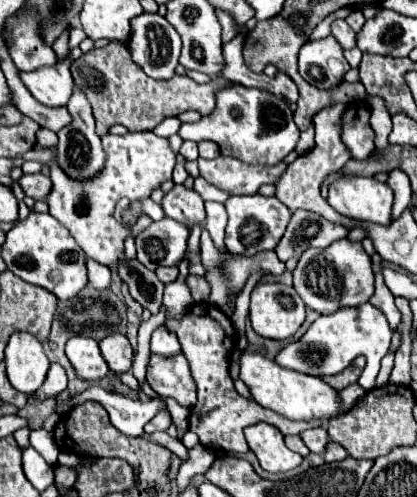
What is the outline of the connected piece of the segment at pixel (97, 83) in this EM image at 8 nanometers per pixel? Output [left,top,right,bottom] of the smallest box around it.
[72,41,232,137]

